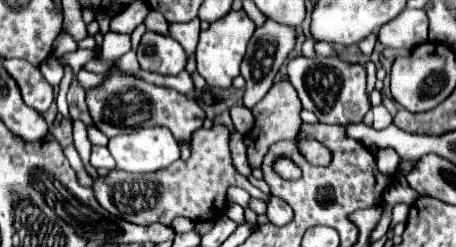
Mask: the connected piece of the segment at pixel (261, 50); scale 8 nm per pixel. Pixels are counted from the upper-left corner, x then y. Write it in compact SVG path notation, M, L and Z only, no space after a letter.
M267 19L261 27L255 29L253 37L249 39L243 63L241 63L241 75L247 81L245 97L243 97L243 103L247 109L253 109L253 105L259 103L263 99L263 95L271 89L273 77L277 75L279 67L287 61L289 53L295 49L295 43L297 43L297 31L291 25L281 25L273 19Z

